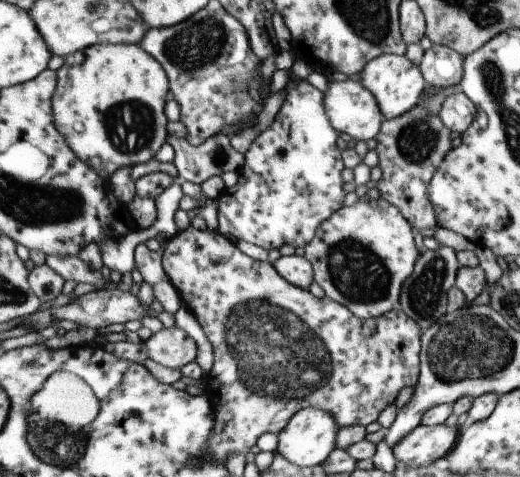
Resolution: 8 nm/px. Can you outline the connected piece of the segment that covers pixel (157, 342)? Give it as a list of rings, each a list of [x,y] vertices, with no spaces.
[[[178,325],[155,333],[143,348],[154,361],[179,370],[196,361],[199,353],[198,342]]]

